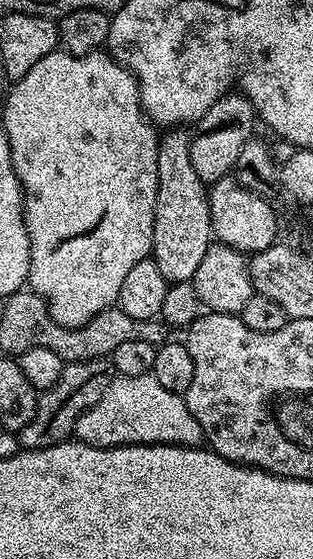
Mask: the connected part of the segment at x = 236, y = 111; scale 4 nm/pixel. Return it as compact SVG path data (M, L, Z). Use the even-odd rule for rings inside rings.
M243 93L223 95L198 121L198 127L204 132L195 136L190 145L190 159L194 161L194 173L206 185L217 183L220 179L229 178L233 174L238 153L242 153L245 143L253 134L252 126L258 123L255 107Z

